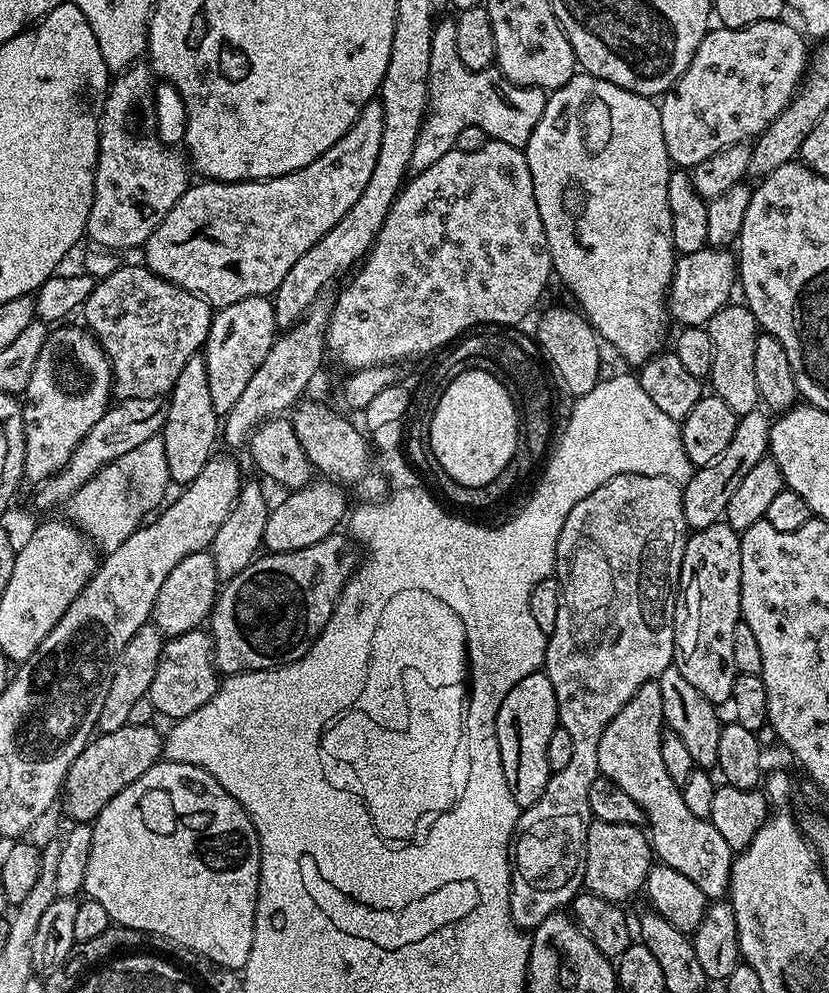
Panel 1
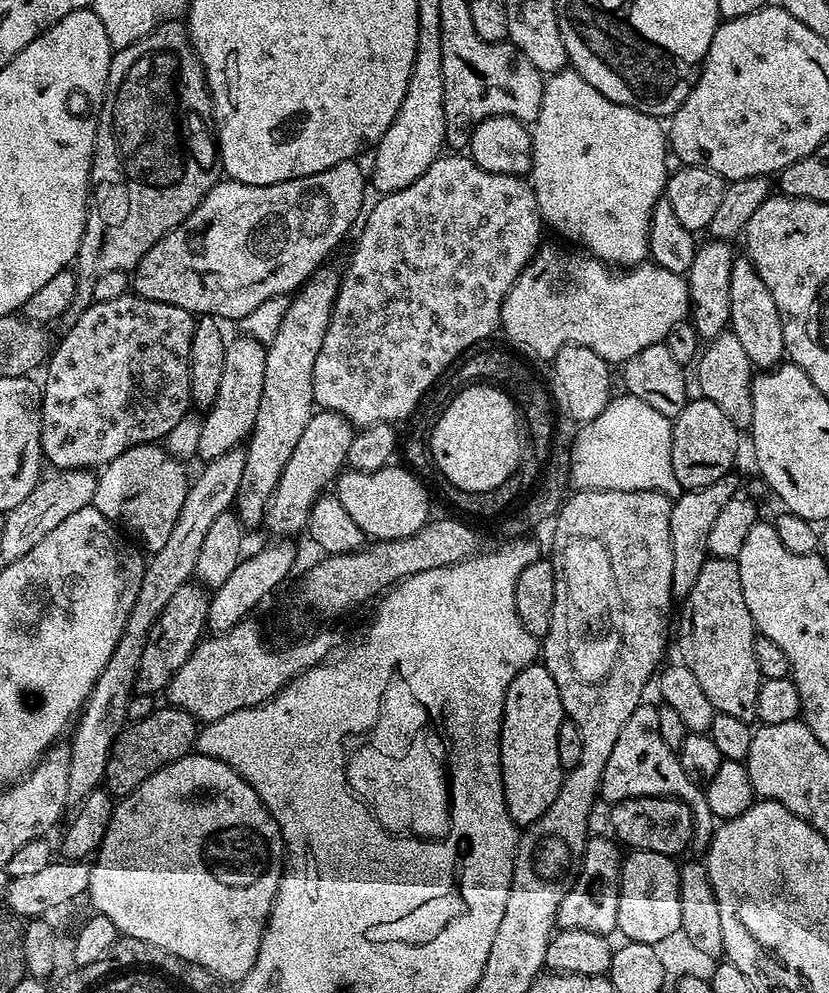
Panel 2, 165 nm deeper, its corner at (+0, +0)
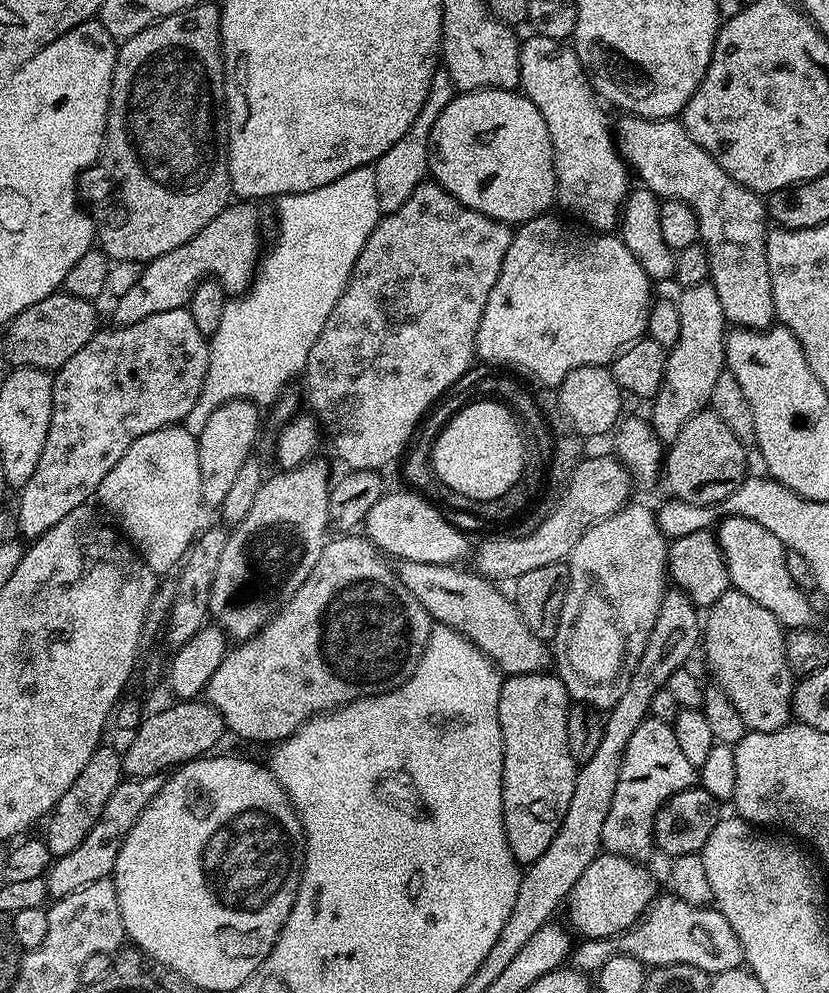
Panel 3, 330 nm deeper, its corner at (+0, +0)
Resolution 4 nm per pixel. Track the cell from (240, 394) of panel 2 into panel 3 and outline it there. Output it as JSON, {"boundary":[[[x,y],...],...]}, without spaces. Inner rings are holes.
{"boundary":[[[225,400],[206,422],[206,426],[198,429],[198,470],[200,471],[200,499],[212,510],[219,509],[221,502],[230,494],[234,481],[238,478],[238,470],[242,470],[242,462],[253,455],[252,447],[256,444],[256,435],[260,432],[261,409],[251,400]]]}

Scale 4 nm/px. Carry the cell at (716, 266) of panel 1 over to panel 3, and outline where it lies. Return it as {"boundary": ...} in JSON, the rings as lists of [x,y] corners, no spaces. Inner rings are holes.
{"boundary":[[[553,214],[535,216],[533,220],[527,220],[519,225],[512,233],[512,241],[506,250],[506,258],[502,258],[502,270],[498,274],[498,282],[494,282],[494,290],[490,290],[490,298],[486,298],[486,310],[482,314],[482,322],[478,322],[478,334],[476,335],[476,355],[485,365],[509,364],[521,377],[533,376],[540,384],[552,390],[559,389],[562,378],[570,370],[574,370],[583,364],[607,365],[616,359],[618,352],[624,351],[628,345],[641,339],[645,335],[648,326],[648,312],[652,308],[654,299],[653,281],[648,279],[646,270],[638,266],[638,258],[626,250],[624,241],[616,234],[588,234],[592,236],[579,236],[568,224],[563,224]]]}

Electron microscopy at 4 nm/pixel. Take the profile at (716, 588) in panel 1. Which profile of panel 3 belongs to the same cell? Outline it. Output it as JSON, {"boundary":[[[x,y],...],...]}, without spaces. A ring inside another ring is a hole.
{"boundary":[[[733,587],[706,609],[702,620],[704,660],[716,679],[715,687],[721,688],[734,702],[734,710],[742,714],[745,729],[773,732],[792,716],[794,673],[786,658],[785,635],[784,625],[766,606],[758,606],[754,598],[746,598]]]}

